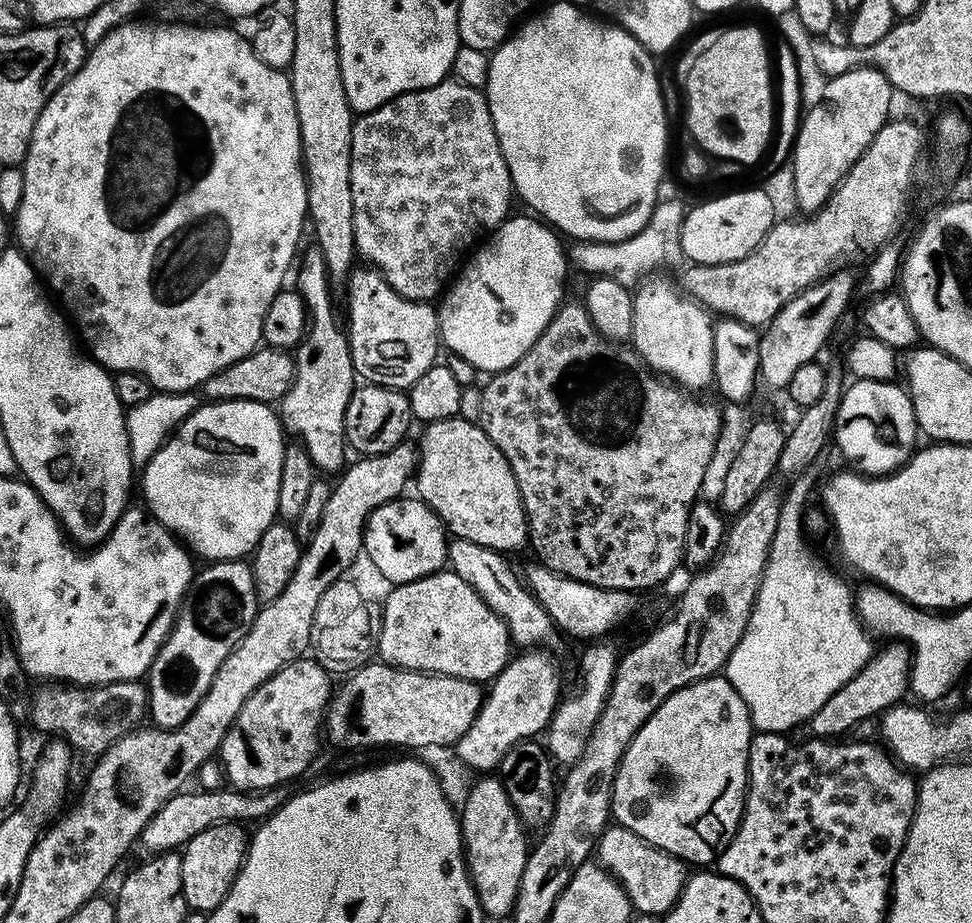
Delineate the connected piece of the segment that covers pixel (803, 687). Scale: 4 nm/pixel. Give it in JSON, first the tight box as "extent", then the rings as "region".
{"extent":[726,470,874,734],"region":[[[805,470],[791,477],[792,489],[787,489],[780,503],[778,530],[774,530],[774,542],[756,595],[756,604],[752,607],[750,622],[726,665],[726,679],[732,683],[734,690],[738,690],[742,702],[746,702],[756,732],[788,734],[791,728],[799,724],[801,727],[815,712],[822,710],[836,689],[846,686],[846,682],[866,666],[874,651],[873,637],[856,617],[853,589],[848,589],[830,569],[823,568],[810,553],[804,552],[804,503],[814,496],[817,487],[814,473]]]}

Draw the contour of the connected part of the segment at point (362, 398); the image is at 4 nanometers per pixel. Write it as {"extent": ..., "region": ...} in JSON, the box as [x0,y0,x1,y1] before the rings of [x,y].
{"extent":[344,383,414,456],"region":[[[361,383],[352,392],[350,406],[346,406],[344,438],[349,449],[360,456],[377,456],[405,443],[408,427],[414,424],[407,391],[387,388],[381,384]]]}

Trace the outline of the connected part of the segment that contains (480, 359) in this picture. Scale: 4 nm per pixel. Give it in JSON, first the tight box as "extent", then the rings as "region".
{"extent":[438,215,570,374],"region":[[[509,215],[471,253],[472,261],[465,266],[464,273],[456,281],[451,281],[452,289],[450,284],[438,304],[443,347],[449,348],[449,353],[461,356],[466,362],[473,364],[481,373],[495,374],[513,368],[530,350],[530,346],[538,342],[565,299],[564,275],[570,272],[566,248],[560,245],[561,237],[547,223],[528,216]]]}

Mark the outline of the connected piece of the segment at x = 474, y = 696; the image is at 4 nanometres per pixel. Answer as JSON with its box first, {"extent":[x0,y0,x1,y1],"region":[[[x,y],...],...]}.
{"extent":[322,660,484,748],"region":[[[374,660],[355,669],[341,687],[333,693],[322,721],[326,740],[340,748],[411,748],[427,745],[456,745],[470,730],[474,718],[483,704],[484,690],[477,682],[453,676],[426,672],[406,671]]]}

